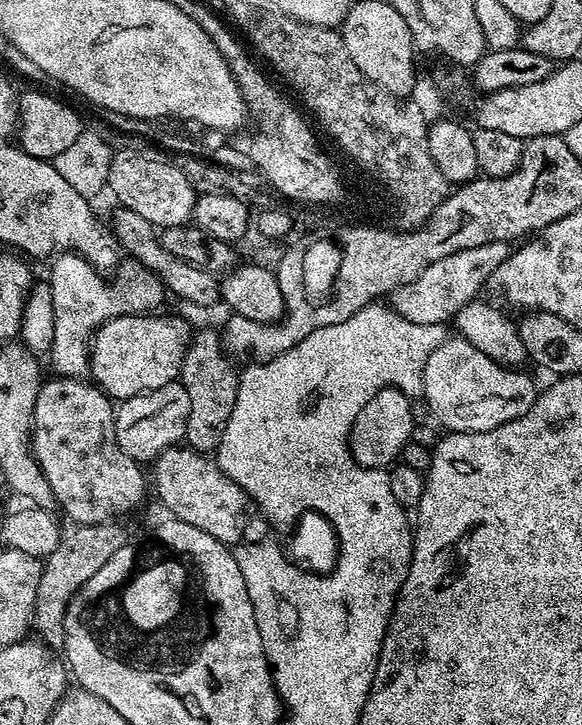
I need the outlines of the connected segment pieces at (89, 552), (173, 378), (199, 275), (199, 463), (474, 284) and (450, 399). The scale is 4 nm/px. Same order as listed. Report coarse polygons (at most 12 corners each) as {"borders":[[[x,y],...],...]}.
{"borders":[[[116,523],[73,527],[43,561],[32,628],[63,649],[66,610],[122,546]],[[119,316],[96,331],[90,376],[113,401],[177,383],[193,329]],[[117,207],[119,247],[155,273],[171,295],[221,303],[213,273],[170,254],[142,214]],[[211,455],[151,461],[171,515],[235,546],[265,539],[257,505]],[[507,241],[440,258],[388,297],[412,325],[445,325],[508,260]],[[445,338],[422,393],[448,432],[485,432],[534,406],[520,368]]]}

